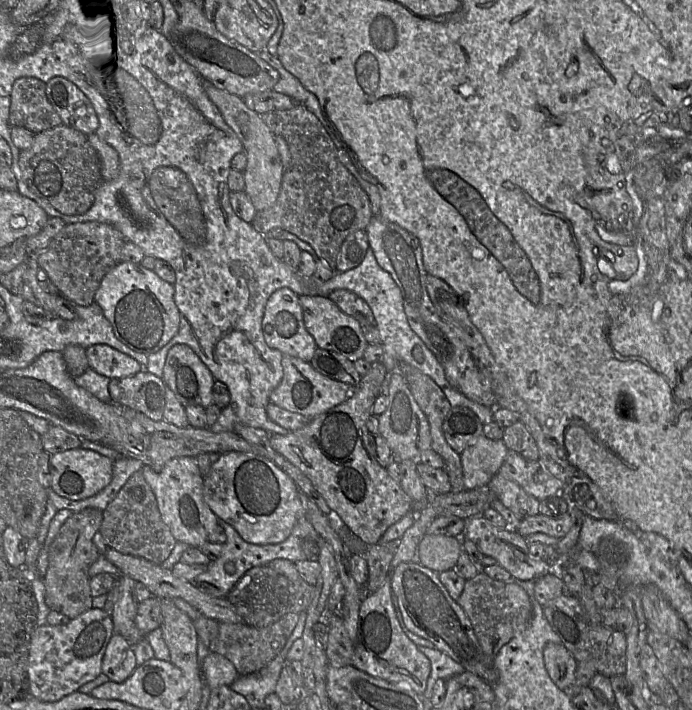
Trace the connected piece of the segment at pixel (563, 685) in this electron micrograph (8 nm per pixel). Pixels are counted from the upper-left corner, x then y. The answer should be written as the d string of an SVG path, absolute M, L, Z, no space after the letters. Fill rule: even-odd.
M547 643L543 658L550 678L559 689L565 691L575 684L578 662L563 643Z

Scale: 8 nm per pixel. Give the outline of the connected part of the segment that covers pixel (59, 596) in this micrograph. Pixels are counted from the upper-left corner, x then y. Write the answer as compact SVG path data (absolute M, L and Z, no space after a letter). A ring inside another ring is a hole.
M96 508L73 512L61 526L49 549L48 568L43 576L45 603L50 610L62 613L71 620L92 608L88 568L99 557L93 537L102 520L103 511Z

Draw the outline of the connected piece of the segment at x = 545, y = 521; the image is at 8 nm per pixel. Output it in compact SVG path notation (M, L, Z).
M565 513L560 517L548 517L538 514L521 519L516 532L523 537L543 533L561 539L570 531L571 527L572 519L569 513Z

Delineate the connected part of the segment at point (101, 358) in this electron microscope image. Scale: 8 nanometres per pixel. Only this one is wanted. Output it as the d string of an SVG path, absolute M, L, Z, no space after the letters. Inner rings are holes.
M104 344L86 349L89 368L108 378L126 378L142 371L142 366L130 356Z

